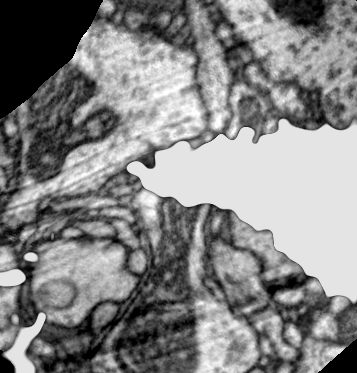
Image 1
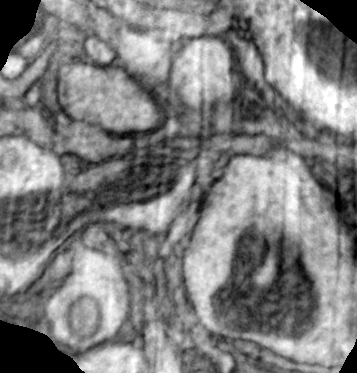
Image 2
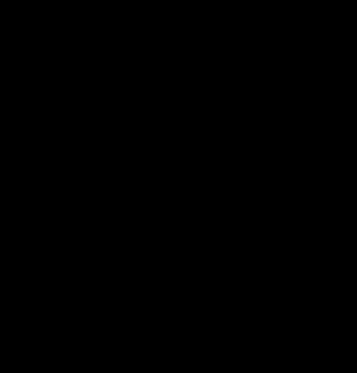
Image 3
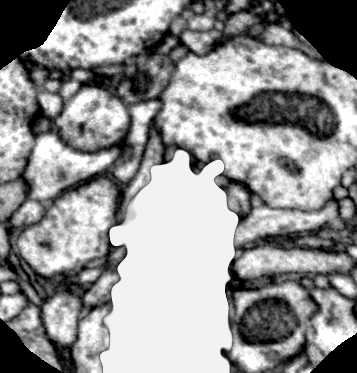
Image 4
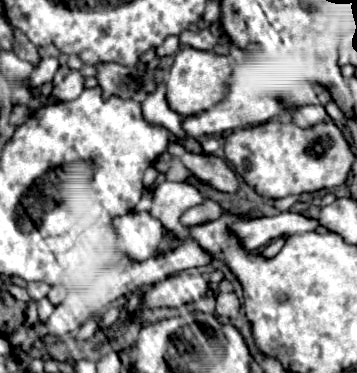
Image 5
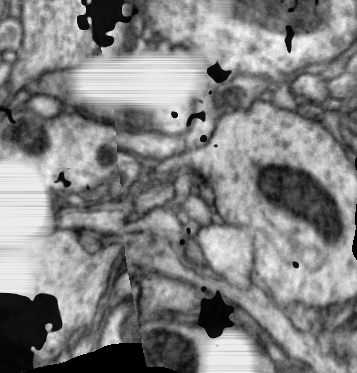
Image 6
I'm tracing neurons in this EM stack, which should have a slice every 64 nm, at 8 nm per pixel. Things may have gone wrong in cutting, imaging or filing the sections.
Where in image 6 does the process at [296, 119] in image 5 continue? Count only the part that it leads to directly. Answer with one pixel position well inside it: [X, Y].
[45, 107]

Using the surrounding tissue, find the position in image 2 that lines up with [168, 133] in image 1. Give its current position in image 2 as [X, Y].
[234, 183]

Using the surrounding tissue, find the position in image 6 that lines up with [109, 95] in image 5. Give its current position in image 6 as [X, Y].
[245, 108]

